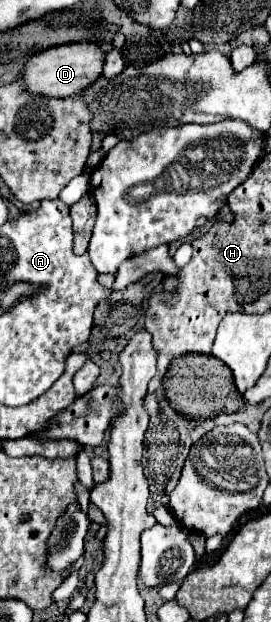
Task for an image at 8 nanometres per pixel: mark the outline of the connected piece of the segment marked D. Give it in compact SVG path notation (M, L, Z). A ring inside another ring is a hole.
M80 41L80 43L50 47L38 55L34 55L26 63L26 67L22 71L22 79L26 81L30 93L46 95L46 97L70 97L70 95L84 93L84 89L102 75L102 67L104 67L102 47L96 43L90 43L90 41Z

